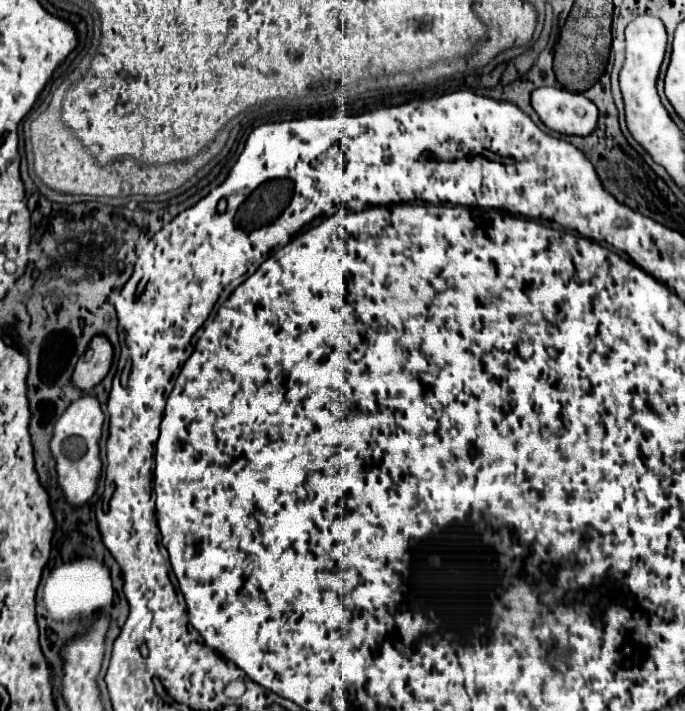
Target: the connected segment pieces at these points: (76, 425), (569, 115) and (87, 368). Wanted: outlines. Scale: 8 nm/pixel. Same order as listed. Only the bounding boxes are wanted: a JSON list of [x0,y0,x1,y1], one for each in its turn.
[[50,394,104,506],[532,88,598,136],[74,334,114,390]]

